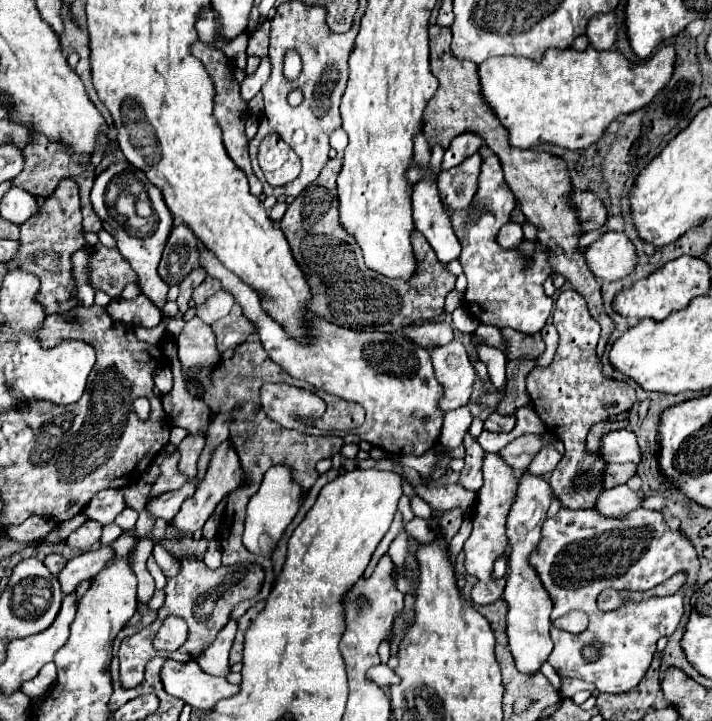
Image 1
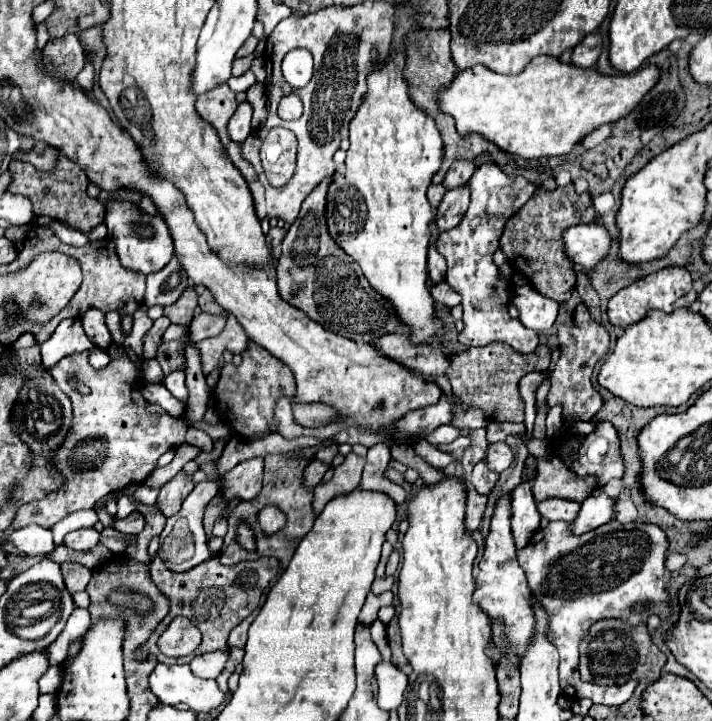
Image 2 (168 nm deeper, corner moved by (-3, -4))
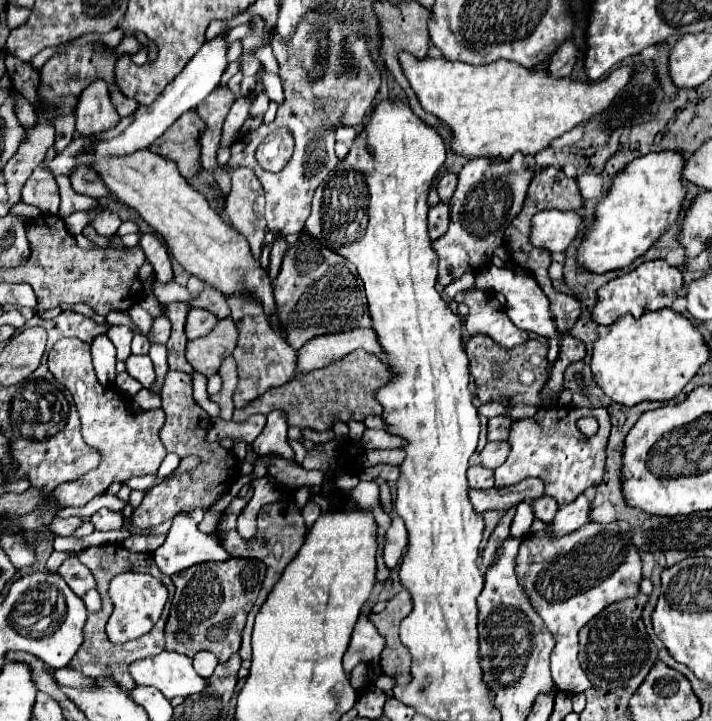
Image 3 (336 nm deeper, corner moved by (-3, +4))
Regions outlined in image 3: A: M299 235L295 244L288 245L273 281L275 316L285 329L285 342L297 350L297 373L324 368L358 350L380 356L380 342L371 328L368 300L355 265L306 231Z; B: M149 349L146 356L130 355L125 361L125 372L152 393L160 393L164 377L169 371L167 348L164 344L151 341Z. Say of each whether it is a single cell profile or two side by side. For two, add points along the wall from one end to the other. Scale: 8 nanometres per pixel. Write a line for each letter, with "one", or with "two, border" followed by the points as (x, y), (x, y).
A: two, border (370, 327), (357, 327), (345, 331), (317, 335), (308, 339), (297, 350)
B: two, border (146, 355), (152, 363), (155, 375), (155, 383), (150, 389)

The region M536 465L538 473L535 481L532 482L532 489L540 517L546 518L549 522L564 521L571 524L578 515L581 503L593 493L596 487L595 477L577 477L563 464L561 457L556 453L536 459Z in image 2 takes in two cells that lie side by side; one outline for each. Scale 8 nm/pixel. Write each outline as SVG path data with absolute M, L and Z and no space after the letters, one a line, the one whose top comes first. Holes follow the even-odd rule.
M556 453L536 459L536 465L538 473L532 482L536 503L548 501L550 498L582 503L596 487L595 477L577 477Z
M550 498L548 501L537 503L537 510L541 518L549 522L564 521L571 524L576 519L581 503L560 498Z

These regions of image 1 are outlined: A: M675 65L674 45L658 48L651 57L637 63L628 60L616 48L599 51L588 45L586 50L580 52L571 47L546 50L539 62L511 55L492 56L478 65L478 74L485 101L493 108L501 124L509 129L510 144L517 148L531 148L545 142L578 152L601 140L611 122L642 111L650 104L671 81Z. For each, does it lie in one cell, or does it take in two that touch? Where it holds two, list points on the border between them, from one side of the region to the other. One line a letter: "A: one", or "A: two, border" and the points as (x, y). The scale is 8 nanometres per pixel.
A: one

